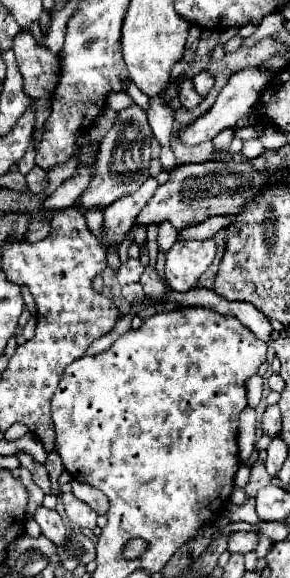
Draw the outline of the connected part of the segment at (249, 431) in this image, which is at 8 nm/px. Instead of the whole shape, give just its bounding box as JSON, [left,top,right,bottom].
[239,405,257,461]

